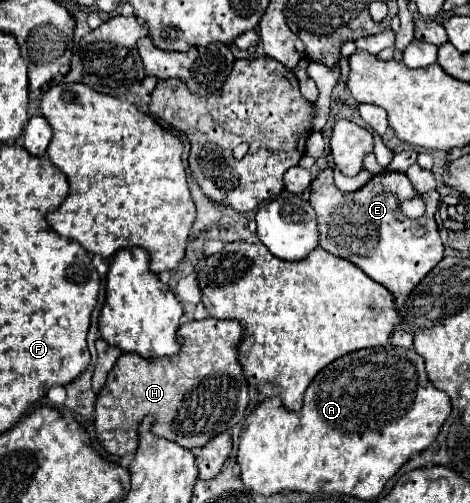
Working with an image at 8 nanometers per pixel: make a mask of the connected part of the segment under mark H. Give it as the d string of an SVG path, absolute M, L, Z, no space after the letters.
M205 318L183 324L179 328L179 336L183 340L183 348L177 356L147 360L137 354L123 354L113 366L113 372L109 372L105 388L97 396L95 404L95 430L109 454L125 456L127 452L137 450L139 424L147 414L153 414L157 420L157 436L165 436L167 440L173 440L189 450L205 446L209 438L215 438L217 434L223 434L245 420L245 410L249 406L249 384L237 358L237 346L243 338L243 326L237 320Z

